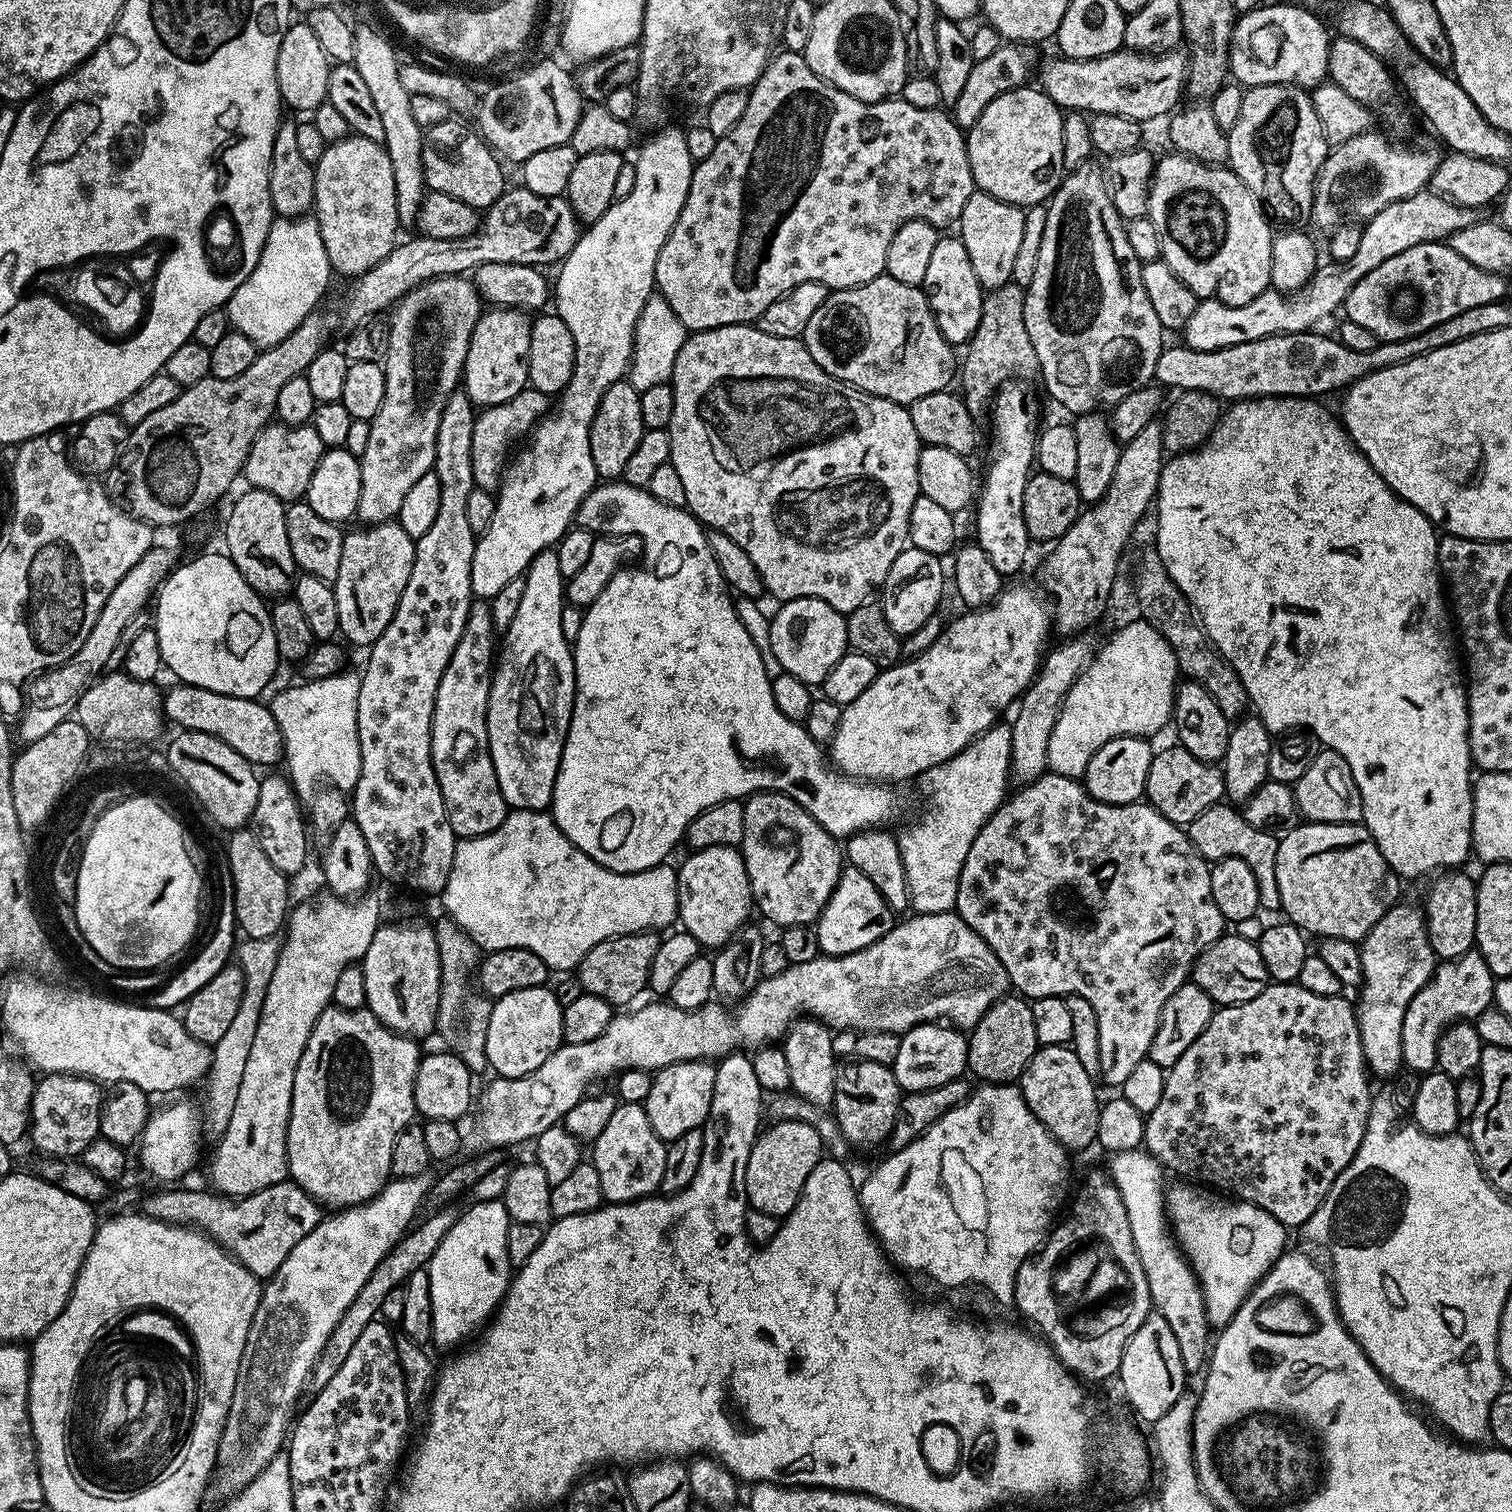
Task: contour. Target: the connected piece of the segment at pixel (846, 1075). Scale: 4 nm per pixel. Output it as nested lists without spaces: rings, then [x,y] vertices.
[[[849,1059],[837,1067],[830,1108],[841,1134],[853,1149],[872,1148],[891,1137],[901,1095],[900,1083],[889,1065]]]

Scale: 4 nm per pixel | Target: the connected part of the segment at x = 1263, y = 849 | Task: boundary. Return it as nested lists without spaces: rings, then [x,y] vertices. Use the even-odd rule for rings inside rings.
[[[1221,802],[1202,810],[1198,818],[1186,828],[1188,837],[1196,848],[1198,855],[1203,856],[1209,862],[1224,859],[1225,856],[1237,856],[1254,870],[1254,878],[1258,878],[1258,890],[1260,891],[1260,907],[1280,908],[1280,895],[1278,894],[1278,874],[1276,873],[1276,846],[1277,837],[1270,832],[1263,832],[1250,822],[1246,822],[1243,811],[1237,810],[1231,803]]]

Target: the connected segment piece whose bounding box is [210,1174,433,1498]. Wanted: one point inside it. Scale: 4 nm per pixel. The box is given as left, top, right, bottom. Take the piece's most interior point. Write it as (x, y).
(299, 1307)

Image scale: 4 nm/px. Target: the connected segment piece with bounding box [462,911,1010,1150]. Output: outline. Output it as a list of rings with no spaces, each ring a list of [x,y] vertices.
[[[955,911],[943,912],[942,914],[912,914],[912,915],[909,915],[907,918],[904,918],[904,919],[908,919],[908,918],[909,918],[909,920],[904,920],[904,921],[901,922],[901,924],[900,924],[900,921],[899,921],[899,923],[897,923],[895,926],[893,926],[892,929],[890,929],[890,931],[885,934],[885,936],[883,936],[882,938],[878,938],[878,942],[874,942],[870,946],[866,946],[865,948],[863,948],[862,950],[858,950],[854,954],[846,954],[845,956],[825,956],[825,955],[821,954],[821,955],[818,955],[814,958],[814,962],[802,962],[801,964],[790,964],[788,966],[788,968],[785,969],[785,971],[780,973],[780,974],[774,974],[773,977],[763,977],[763,978],[761,978],[758,981],[758,983],[756,983],[756,985],[754,985],[754,987],[752,988],[752,991],[749,992],[748,995],[745,996],[743,1000],[739,1001],[739,1003],[737,1003],[735,1005],[735,1007],[733,1007],[733,1008],[736,1008],[736,1009],[733,1010],[733,1012],[727,1012],[727,1010],[723,1008],[723,1006],[725,1007],[725,1005],[723,1003],[720,1003],[720,1002],[709,1002],[709,1003],[704,1004],[700,1008],[695,1008],[694,1010],[682,1010],[678,1006],[674,1006],[673,1004],[670,1004],[670,1003],[667,1003],[667,1002],[656,1002],[656,1003],[660,1003],[660,1004],[644,1004],[644,1005],[641,1006],[641,1008],[633,1007],[631,1010],[628,1010],[628,1011],[633,1010],[633,1012],[628,1012],[628,1013],[622,1014],[622,1015],[620,1015],[620,1013],[616,1014],[616,1015],[613,1015],[610,1024],[608,1026],[606,1026],[606,1030],[604,1030],[602,1034],[598,1035],[597,1038],[594,1038],[593,1041],[591,1041],[591,1042],[580,1042],[580,1043],[570,1043],[570,1044],[563,1043],[563,1044],[561,1044],[561,1046],[558,1050],[554,1050],[554,1054],[550,1054],[550,1058],[546,1058],[546,1062],[542,1062],[542,1066],[538,1066],[538,1070],[534,1070],[530,1074],[526,1074],[525,1076],[519,1076],[518,1078],[514,1078],[513,1080],[506,1080],[506,1079],[503,1079],[503,1078],[493,1079],[493,1081],[494,1081],[493,1084],[490,1085],[489,1088],[485,1090],[484,1098],[481,1100],[481,1102],[480,1102],[480,1099],[479,1099],[478,1108],[479,1108],[479,1104],[480,1104],[480,1117],[477,1118],[476,1125],[474,1125],[473,1128],[472,1128],[472,1133],[470,1133],[469,1136],[468,1136],[468,1133],[467,1133],[467,1135],[465,1135],[463,1137],[463,1140],[462,1140],[463,1147],[465,1149],[472,1148],[472,1149],[468,1149],[468,1150],[504,1150],[504,1147],[506,1147],[507,1144],[520,1144],[520,1143],[523,1142],[523,1140],[528,1140],[528,1142],[535,1141],[536,1137],[539,1136],[540,1134],[542,1134],[543,1131],[549,1130],[549,1128],[554,1127],[556,1125],[559,1125],[561,1123],[561,1121],[563,1121],[563,1118],[567,1114],[567,1112],[570,1111],[573,1108],[573,1106],[575,1106],[577,1104],[577,1102],[579,1102],[580,1099],[584,1098],[585,1094],[587,1093],[587,1090],[588,1090],[586,1088],[594,1080],[600,1080],[600,1079],[606,1078],[608,1076],[609,1076],[609,1078],[613,1077],[614,1075],[617,1075],[617,1074],[623,1072],[625,1068],[646,1068],[646,1069],[649,1069],[649,1070],[659,1070],[661,1068],[665,1068],[666,1066],[670,1066],[671,1064],[677,1064],[678,1062],[682,1062],[683,1060],[706,1060],[706,1061],[709,1061],[709,1062],[716,1062],[716,1061],[719,1061],[723,1057],[729,1056],[730,1053],[735,1052],[737,1050],[755,1050],[755,1049],[758,1049],[758,1048],[762,1048],[762,1047],[771,1045],[773,1042],[779,1041],[781,1039],[781,1037],[783,1037],[785,1035],[785,1033],[787,1033],[789,1031],[790,1025],[793,1022],[799,1021],[801,1018],[807,1017],[807,1016],[804,1016],[804,1015],[807,1014],[807,1012],[809,1012],[809,1014],[812,1015],[812,1016],[809,1016],[809,1017],[811,1017],[811,1019],[813,1021],[823,1022],[823,1023],[827,1024],[828,1027],[833,1029],[833,1030],[851,1030],[851,1031],[854,1031],[854,1032],[895,1032],[897,1034],[903,1034],[903,1033],[906,1033],[909,1030],[911,1030],[911,1028],[913,1028],[914,1026],[918,1026],[919,1024],[930,1024],[930,1023],[933,1023],[933,1022],[947,1022],[949,1025],[955,1026],[955,1027],[957,1027],[961,1030],[971,1030],[971,1028],[973,1026],[975,1026],[976,1023],[979,1022],[979,1020],[982,1018],[982,1014],[986,1014],[986,1010],[990,1010],[990,1006],[994,1006],[1004,996],[1009,995],[1010,985],[1009,985],[1009,982],[1008,982],[1008,975],[1006,974],[1006,968],[1004,966],[1002,966],[1002,962],[998,962],[998,954],[994,954],[994,950],[990,950],[990,946],[986,946],[986,942],[984,941],[984,939],[982,939],[982,937],[979,936],[978,933],[975,932],[975,930],[972,929],[972,927],[969,926],[969,924],[966,923],[963,918],[961,918],[961,916],[957,916]]]

